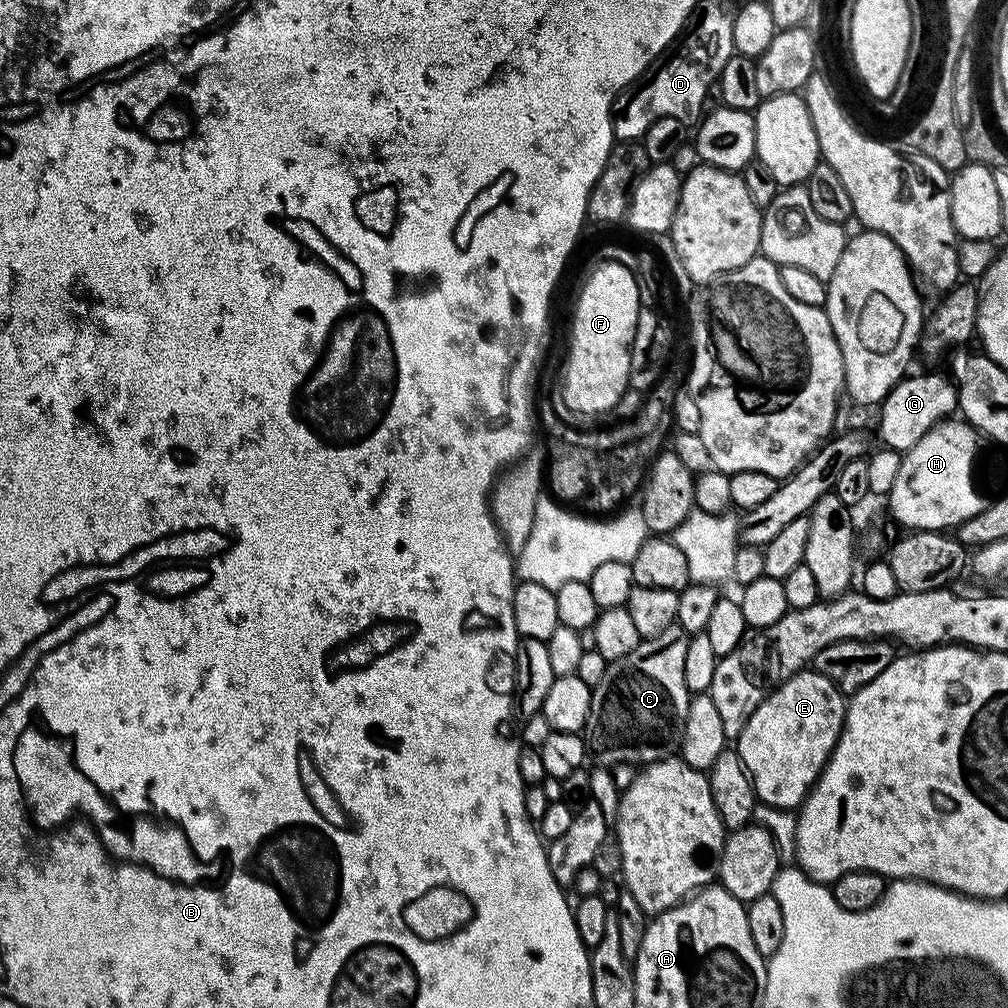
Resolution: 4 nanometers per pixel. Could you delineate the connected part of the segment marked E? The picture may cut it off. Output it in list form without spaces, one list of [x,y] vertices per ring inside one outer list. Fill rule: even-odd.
[[[801,670],[769,692],[734,740],[759,803],[799,809],[832,757],[844,729],[845,711],[845,693],[815,670]]]

